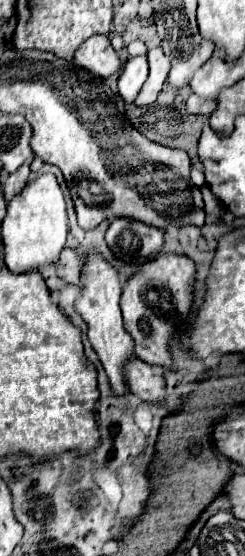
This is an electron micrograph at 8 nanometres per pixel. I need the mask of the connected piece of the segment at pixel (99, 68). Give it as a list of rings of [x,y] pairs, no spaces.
[[[95,34],[87,38],[75,52],[75,64],[81,68],[87,68],[89,72],[95,72],[101,78],[107,78],[115,72],[121,72],[121,58],[113,50],[111,42],[103,34]]]

